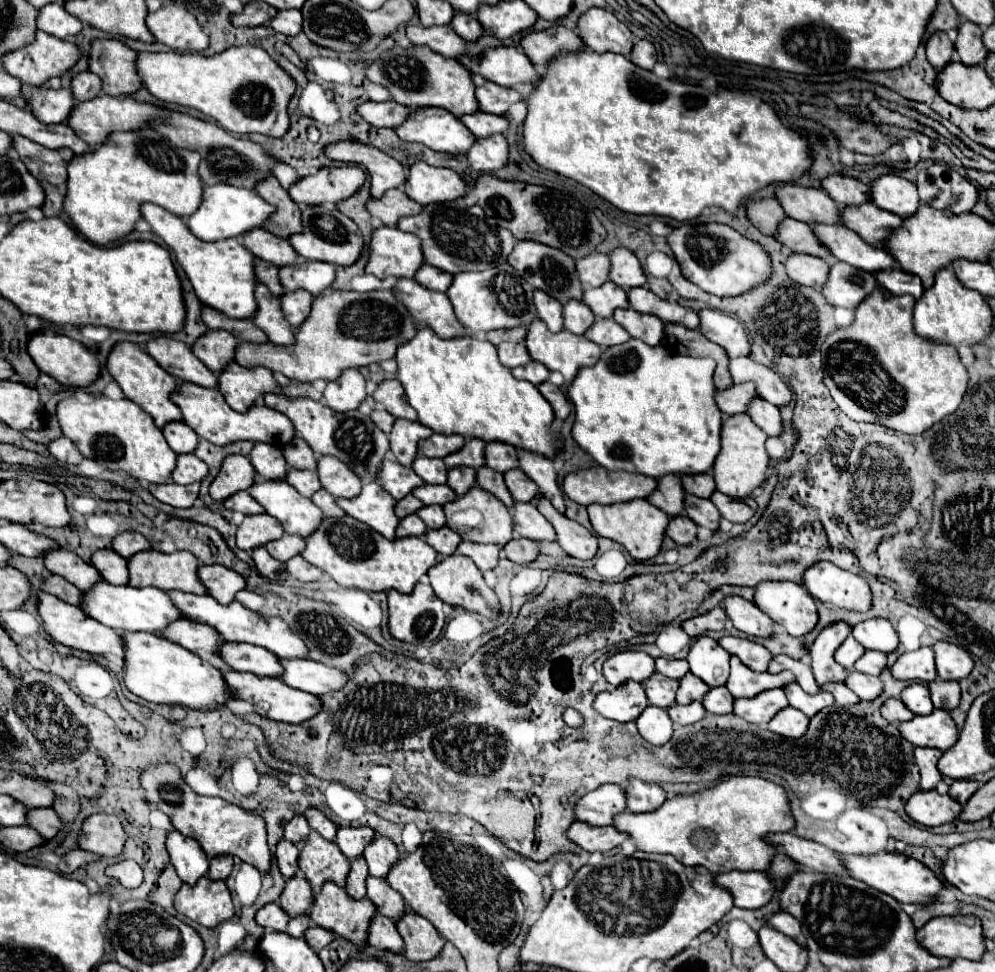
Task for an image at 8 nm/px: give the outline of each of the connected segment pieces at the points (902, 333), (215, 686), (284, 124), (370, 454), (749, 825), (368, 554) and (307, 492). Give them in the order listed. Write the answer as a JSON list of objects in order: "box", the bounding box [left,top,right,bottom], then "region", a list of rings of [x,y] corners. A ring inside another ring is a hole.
[{"box":[822,296,968,434],"region":[[[866,296],[854,310],[854,322],[846,328],[834,330],[822,344],[822,370],[824,384],[828,386],[838,408],[856,422],[874,422],[894,428],[904,434],[922,434],[932,424],[940,422],[946,414],[952,414],[968,388],[968,372],[960,362],[956,348],[944,344],[930,344],[922,340],[912,326],[912,296]]]},{"box":[122,632,230,708],"region":[[[126,632],[122,634],[124,644],[124,686],[148,700],[158,704],[184,704],[188,708],[216,708],[230,700],[222,672],[212,664],[204,662],[190,650],[166,640],[164,636]]]},{"box":[138,46,296,138],"region":[[[236,46],[216,56],[180,52],[138,54],[138,74],[160,102],[196,108],[228,132],[260,132],[280,138],[290,128],[288,104],[296,82],[260,46]]]},{"box":[264,394,390,480],"region":[[[268,394],[264,400],[268,408],[276,408],[278,412],[290,418],[290,422],[296,428],[296,436],[306,440],[306,444],[314,450],[316,456],[336,456],[350,470],[354,470],[360,476],[360,480],[378,478],[378,468],[382,466],[382,460],[390,450],[390,442],[388,436],[382,430],[378,430],[378,426],[374,426],[370,416],[364,416],[358,410],[338,414],[322,402],[314,402],[310,398],[286,398]]]},{"box":[612,776,794,874],"region":[[[732,776],[704,792],[676,794],[654,812],[622,812],[612,824],[618,832],[628,834],[642,852],[672,854],[684,866],[704,866],[712,874],[732,870],[766,870],[776,848],[768,846],[762,836],[768,832],[794,830],[788,798],[782,786],[752,778]],[[710,830],[710,850],[708,850]]]},{"box":[302,516,436,594],"region":[[[350,516],[348,524],[346,518],[338,522],[326,518],[320,528],[308,536],[302,556],[324,570],[338,586],[358,588],[364,592],[398,590],[402,594],[410,594],[418,580],[436,564],[434,548],[430,548],[420,536],[386,540],[382,534]]]},{"box":[286,468,322,498],"region":[[[292,468],[286,474],[286,482],[290,486],[294,486],[306,498],[312,498],[312,494],[322,488],[320,486],[320,480],[318,480],[318,474],[316,472],[310,472],[310,470],[294,470]]]}]

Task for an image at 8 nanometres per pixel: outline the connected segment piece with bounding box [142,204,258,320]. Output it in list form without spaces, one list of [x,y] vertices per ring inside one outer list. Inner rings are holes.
[[[142,204],[144,220],[152,226],[166,246],[176,254],[176,262],[184,268],[188,280],[194,286],[196,296],[202,300],[204,306],[210,306],[228,318],[248,320],[256,314],[256,274],[254,274],[254,254],[236,238],[222,240],[222,242],[202,242],[198,240],[190,228],[186,228],[184,220],[156,204]]]

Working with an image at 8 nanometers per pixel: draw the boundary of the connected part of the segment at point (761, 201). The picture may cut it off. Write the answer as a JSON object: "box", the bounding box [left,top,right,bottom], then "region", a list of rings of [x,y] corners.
{"box":[746,198,786,234],"region":[[[752,198],[746,202],[746,216],[762,234],[774,234],[786,214],[776,198]]]}

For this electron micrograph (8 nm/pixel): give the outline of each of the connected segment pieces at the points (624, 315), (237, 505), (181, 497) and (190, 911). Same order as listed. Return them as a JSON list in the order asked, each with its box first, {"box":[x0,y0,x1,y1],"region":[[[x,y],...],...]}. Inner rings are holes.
[{"box":[614,308,664,346],"region":[[[632,308],[616,310],[614,320],[632,336],[650,346],[660,346],[664,342],[664,322],[652,314],[640,314]]]},{"box":[224,492,264,514],"region":[[[238,492],[238,494],[230,496],[224,502],[224,506],[230,510],[238,510],[242,514],[264,514],[264,508],[248,492]]]},{"box":[150,482,200,508],"region":[[[174,482],[162,484],[162,486],[150,486],[150,492],[156,500],[170,504],[174,508],[190,508],[194,504],[194,500],[198,498],[198,490],[200,484],[190,484],[190,486],[180,486]]]},{"box":[174,876,234,928],"region":[[[206,876],[198,880],[196,886],[182,884],[174,898],[174,908],[206,928],[216,928],[220,922],[234,916],[234,906],[226,882],[212,882]]]}]

